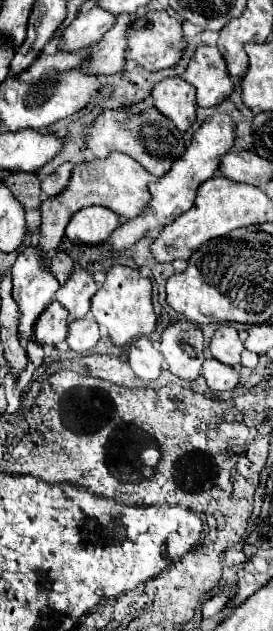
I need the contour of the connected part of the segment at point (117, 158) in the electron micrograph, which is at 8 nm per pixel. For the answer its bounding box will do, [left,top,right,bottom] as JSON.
[38,153,156,259]

